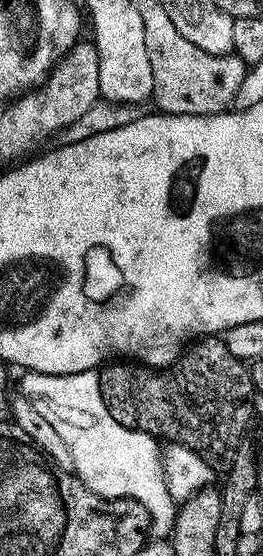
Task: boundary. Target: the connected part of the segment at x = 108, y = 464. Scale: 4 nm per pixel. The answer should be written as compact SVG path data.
M90 370L56 376L25 372L22 377L20 395L26 396L31 406L55 426L59 438L63 438L71 452L72 471L76 476L107 500L134 500L141 504L149 515L149 532L157 538L168 537L173 531L179 504L169 497L158 441L111 418L99 390L98 373Z

